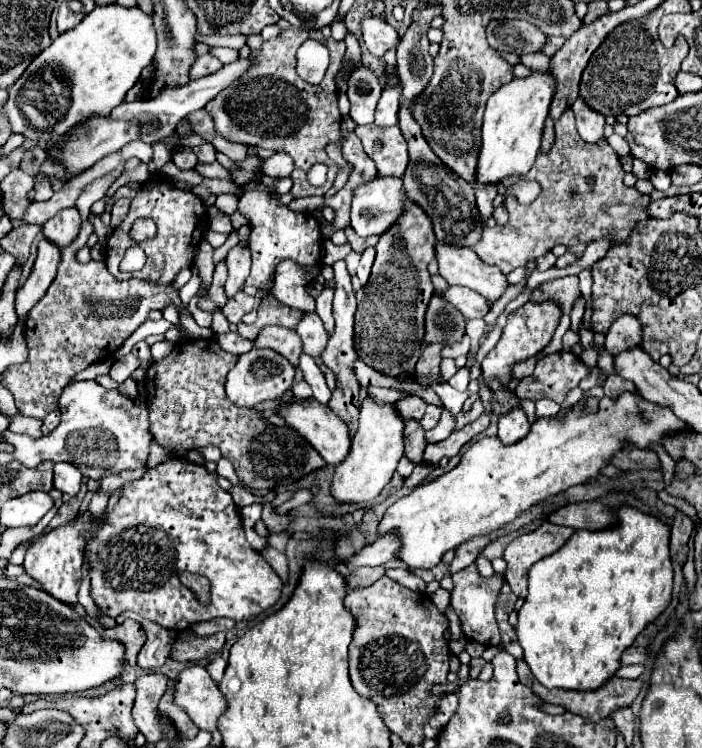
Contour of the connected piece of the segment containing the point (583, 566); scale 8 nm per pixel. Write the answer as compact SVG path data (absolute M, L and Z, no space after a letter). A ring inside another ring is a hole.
M618 507L618 527L614 529L603 529L600 531L590 531L586 529L576 530L572 535L572 539L568 543L564 543L564 547L544 559L540 559L540 563L534 563L528 569L528 597L522 605L522 609L518 611L518 623L516 623L516 635L518 641L524 649L524 661L530 665L532 675L546 687L558 687L558 689L570 689L570 691L594 691L600 689L610 677L614 677L614 673L620 669L620 655L624 653L624 649L628 649L634 639L650 625L658 619L658 615L668 607L670 603L670 595L672 595L672 563L670 563L670 531L668 527L638 511L632 507Z

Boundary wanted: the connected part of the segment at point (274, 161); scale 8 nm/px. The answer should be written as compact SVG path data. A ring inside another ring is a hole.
M283 152L276 153L262 161L262 172L273 178L289 177L293 169L292 158Z

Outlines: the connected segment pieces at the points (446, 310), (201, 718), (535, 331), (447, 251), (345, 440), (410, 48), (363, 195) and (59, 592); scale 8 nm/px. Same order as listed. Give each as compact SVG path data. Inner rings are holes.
M438 295L432 297L428 311L426 311L426 343L446 343L448 347L454 345L464 337L466 319L450 305L444 303Z
M200 665L186 667L176 675L174 703L180 705L202 731L214 731L216 719L226 711L224 695Z
M526 303L520 309L516 309L514 313L508 315L508 323L502 329L502 337L498 341L498 345L482 359L482 379L484 383L498 379L500 383L510 383L510 375L512 367L520 361L526 361L534 355L538 355L552 339L554 329L558 327L560 321L560 307L556 307L556 303Z
M436 241L436 261L438 273L448 281L448 285L462 285L476 289L490 301L496 301L508 289L506 275L502 275L494 265L486 265L472 247L452 247L450 243Z
M292 399L290 403L282 403L278 409L280 409L280 415L286 419L286 423L290 427L294 427L304 439L308 439L310 445L322 455L322 459L328 465L336 467L338 463L342 463L348 457L348 451L350 451L350 445L352 445L348 425L328 405L320 405L314 399L308 399L308 401Z
M424 3L416 13L414 13L414 23L410 25L408 33L400 39L398 45L398 77L402 81L402 95L408 103L416 99L428 79L432 79L434 71L434 61L428 53L430 41L426 37L428 23L440 15L440 7L434 5L430 7Z
M376 177L368 183L362 183L352 193L352 229L360 237L382 235L388 231L388 227L392 227L392 223L396 223L396 219L400 219L406 199L402 179Z
M74 519L46 535L42 535L36 543L32 543L26 551L24 559L24 571L36 579L42 589L52 595L54 599L60 599L62 603L68 603L74 607L78 603L78 589L82 579L82 563L84 563L84 539L80 535L82 521Z

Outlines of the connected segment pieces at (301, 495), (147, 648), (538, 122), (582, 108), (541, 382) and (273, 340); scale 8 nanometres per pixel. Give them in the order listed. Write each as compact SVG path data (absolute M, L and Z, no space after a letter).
M308 489L296 491L296 493L294 493L294 497L292 497L290 501L286 501L286 503L282 503L280 507L276 507L276 509L274 509L274 513L278 513L278 515L286 515L288 511L292 511L292 509L296 509L296 507L300 507L300 505L308 503L308 501L310 501L310 497L312 497L312 493L310 493Z
M132 611L124 612L124 615L116 617L114 621L116 621L116 625L120 625L127 619L138 621L146 633L146 643L142 645L142 649L138 653L138 667L142 667L142 669L162 667L168 659L168 653L170 653L170 647L176 639L176 633L170 629L158 627L156 623L152 623L152 621L148 621Z
M532 71L530 77L514 77L510 83L502 85L486 103L484 123L482 123L482 147L476 163L476 183L478 185L498 185L506 177L526 175L534 165L540 151L544 121L548 117L548 107L554 95L554 79L550 73Z
M578 97L578 101L572 107L574 117L576 117L576 127L578 133L584 141L598 141L604 139L604 115L600 115L598 111L590 109L582 97Z
M558 351L540 359L534 373L520 379L515 393L520 399L530 399L534 403L540 399L562 403L568 391L578 387L578 383L588 375L590 369L580 361L578 355L570 351Z
M276 325L264 327L258 333L254 345L260 349L268 347L268 349L284 355L288 361L292 361L294 367L298 365L298 357L302 353L302 343L300 343L300 337L296 335L296 331L286 329L286 327L276 327Z

